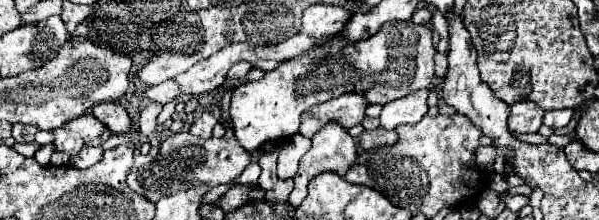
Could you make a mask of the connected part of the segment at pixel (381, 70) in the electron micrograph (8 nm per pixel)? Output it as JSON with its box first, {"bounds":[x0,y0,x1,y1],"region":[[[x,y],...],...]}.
{"bounds":[230,22,434,152],"region":[[[392,22],[384,24],[380,32],[368,40],[360,40],[356,44],[344,44],[338,36],[334,36],[328,44],[314,48],[312,52],[306,52],[304,56],[286,60],[280,64],[276,70],[266,72],[262,80],[256,82],[242,82],[238,88],[232,92],[232,104],[230,104],[230,116],[232,116],[232,126],[234,134],[240,142],[240,146],[246,152],[256,152],[270,140],[286,140],[292,138],[298,128],[300,128],[300,116],[316,106],[322,104],[330,98],[336,98],[344,92],[362,92],[366,94],[370,104],[388,104],[400,96],[406,96],[414,90],[426,88],[432,84],[434,78],[434,46],[432,46],[432,32],[424,26],[412,24],[412,22]]]}

